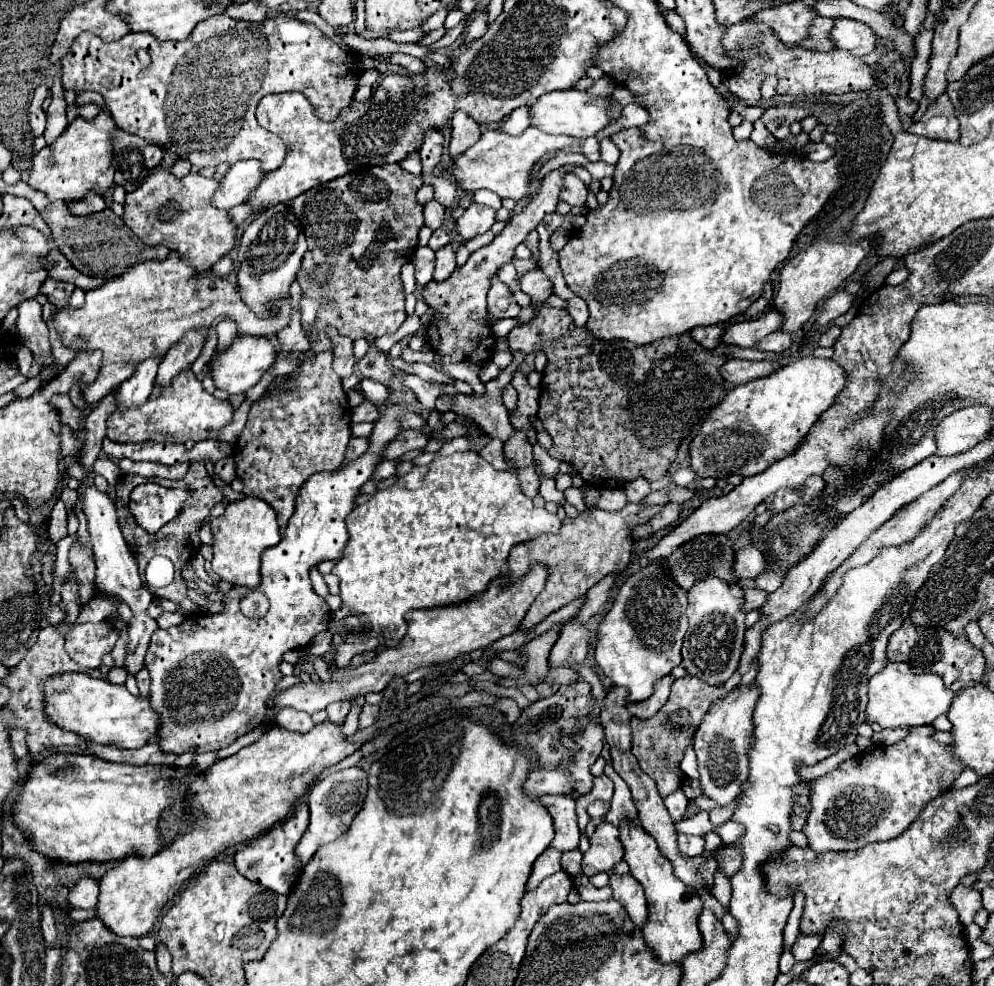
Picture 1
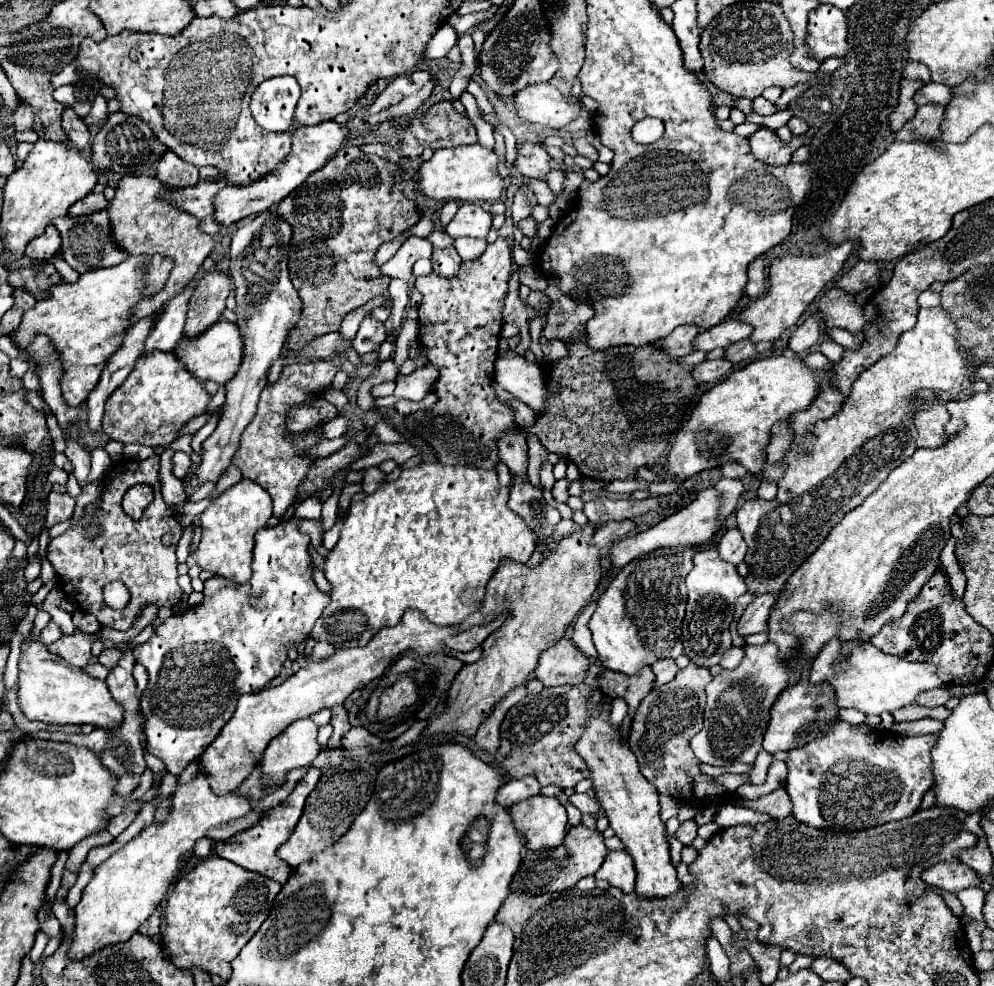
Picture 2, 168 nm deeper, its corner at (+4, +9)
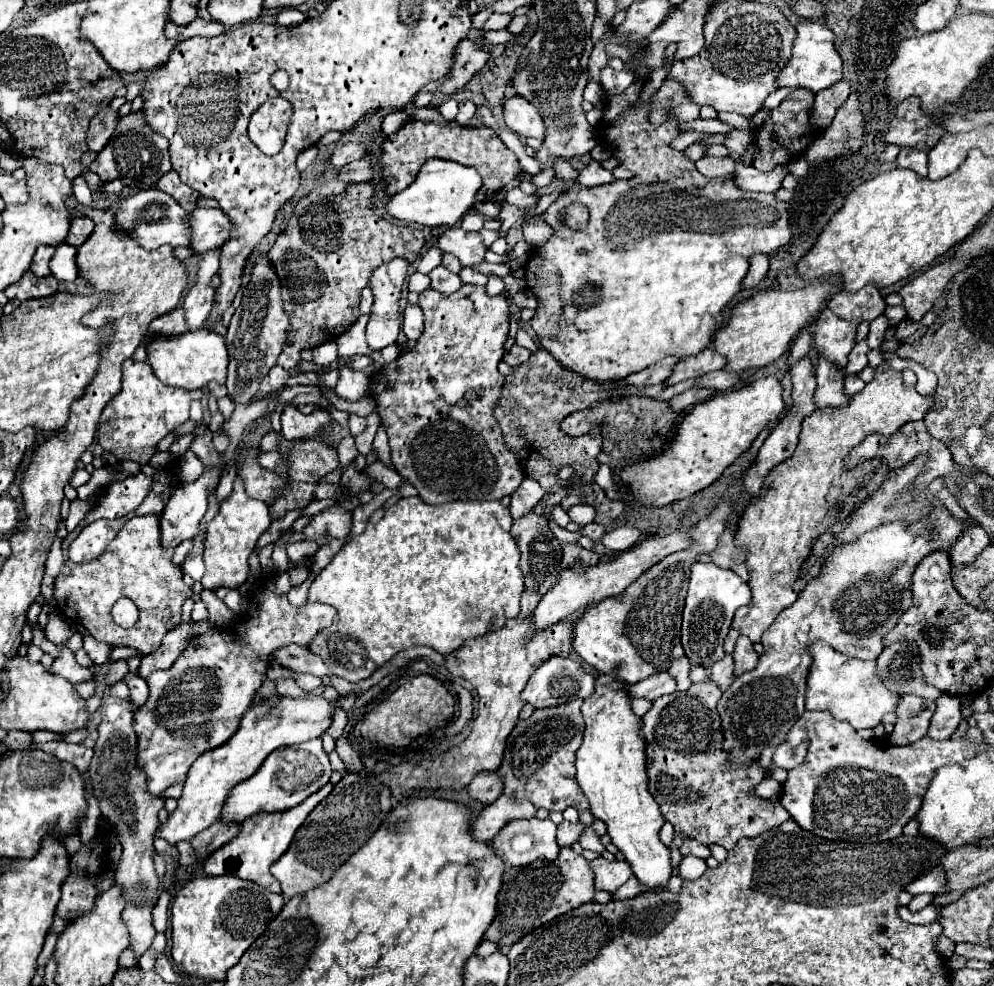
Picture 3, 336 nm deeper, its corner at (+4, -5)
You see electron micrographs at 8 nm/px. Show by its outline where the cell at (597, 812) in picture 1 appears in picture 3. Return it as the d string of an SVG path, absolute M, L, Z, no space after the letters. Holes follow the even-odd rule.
M563 821L559 825L559 829L557 829L557 843L559 843L559 847L571 847L579 839L583 829L585 829L585 825L581 821L579 823Z

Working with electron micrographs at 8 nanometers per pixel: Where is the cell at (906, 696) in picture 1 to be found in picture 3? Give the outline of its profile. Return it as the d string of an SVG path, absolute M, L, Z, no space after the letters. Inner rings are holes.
M815 643L809 647L813 655L813 665L807 679L807 699L805 707L809 711L829 711L833 717L849 721L855 729L877 727L887 713L895 713L897 703L901 699L899 693L889 691L883 679L877 675L875 661L859 661L849 659L837 653L827 643Z

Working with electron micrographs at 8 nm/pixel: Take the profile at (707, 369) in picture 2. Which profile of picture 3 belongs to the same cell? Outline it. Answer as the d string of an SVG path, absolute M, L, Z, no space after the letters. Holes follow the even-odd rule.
M693 387L693 389L687 389L687 391L683 391L681 395L673 397L673 399L669 401L669 405L671 405L675 411L685 411L685 409L689 409L689 407L695 405L695 403L701 403L701 401L711 399L715 393L717 393L717 391L713 391L713 389Z

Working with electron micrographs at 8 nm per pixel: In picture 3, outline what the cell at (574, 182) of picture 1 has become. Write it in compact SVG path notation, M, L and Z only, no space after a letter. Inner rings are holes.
M409 121L395 135L385 137L381 149L383 149L383 153L381 153L383 177L381 179L385 181L385 189L389 193L399 193L405 187L409 187L409 183L413 183L417 171L421 169L421 165L429 157L449 159L449 161L457 161L461 165L477 167L479 175L483 177L483 187L477 193L477 201L489 201L493 191L503 189L509 181L517 179L519 173L523 171L521 165L519 165L519 159L515 157L515 153L511 149L507 149L505 143L489 127L481 127L481 129L473 129L473 127L447 129L447 127L437 127L437 125L431 125L431 123L423 123L423 121Z

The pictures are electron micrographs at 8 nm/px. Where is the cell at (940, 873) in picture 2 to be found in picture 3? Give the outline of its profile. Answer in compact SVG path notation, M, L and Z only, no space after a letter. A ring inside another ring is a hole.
M935 867L933 871L923 873L921 877L917 877L913 883L907 885L907 891L911 895L921 895L921 893L929 893L929 895L937 895L945 889L945 871L943 867Z

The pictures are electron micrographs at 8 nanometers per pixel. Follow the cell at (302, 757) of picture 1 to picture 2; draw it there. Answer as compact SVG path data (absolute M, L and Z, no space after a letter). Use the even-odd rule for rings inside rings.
M197 775L191 783L179 785L173 793L173 811L167 821L163 825L149 825L139 837L129 841L95 869L93 879L83 889L83 897L75 907L75 933L67 957L71 961L81 961L103 947L131 939L137 927L153 915L175 877L179 877L179 861L185 853L193 851L195 841L205 837L209 829L243 817L249 811L251 801L245 797L237 797L235 793L217 797L205 775Z

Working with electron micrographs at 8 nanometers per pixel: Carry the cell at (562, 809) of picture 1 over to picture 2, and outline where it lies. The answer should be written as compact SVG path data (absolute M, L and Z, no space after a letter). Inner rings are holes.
M535 795L509 807L517 831L525 837L525 847L553 849L563 843L567 833L567 811L555 797Z

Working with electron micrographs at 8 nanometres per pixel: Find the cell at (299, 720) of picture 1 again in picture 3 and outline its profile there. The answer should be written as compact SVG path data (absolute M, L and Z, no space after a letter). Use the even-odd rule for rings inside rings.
M309 739L305 743L297 743L291 747L279 747L265 759L265 763L259 767L259 771L247 779L245 783L239 783L233 789L233 795L225 801L221 819L229 823L241 823L243 819L259 813L259 811L287 811L301 801L305 801L311 793L319 791L325 783L329 783L331 765L327 759L327 753L323 751L321 739Z

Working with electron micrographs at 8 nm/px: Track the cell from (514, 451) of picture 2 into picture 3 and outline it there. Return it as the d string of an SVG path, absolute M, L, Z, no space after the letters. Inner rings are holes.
M525 477L525 479L521 481L521 485L517 487L517 491L511 495L511 505L509 505L511 517L513 517L513 519L523 517L527 511L531 511L531 509L541 501L541 497L543 497L545 493L547 493L547 491L541 489L541 485L539 485L535 479Z

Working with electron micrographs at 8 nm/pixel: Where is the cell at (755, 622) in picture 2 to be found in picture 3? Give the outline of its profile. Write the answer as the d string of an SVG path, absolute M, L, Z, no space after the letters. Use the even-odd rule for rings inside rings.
M741 635L737 639L735 651L733 651L733 659L735 659L735 675L741 675L745 671L751 671L759 659L759 655L753 649L753 643L749 637Z

